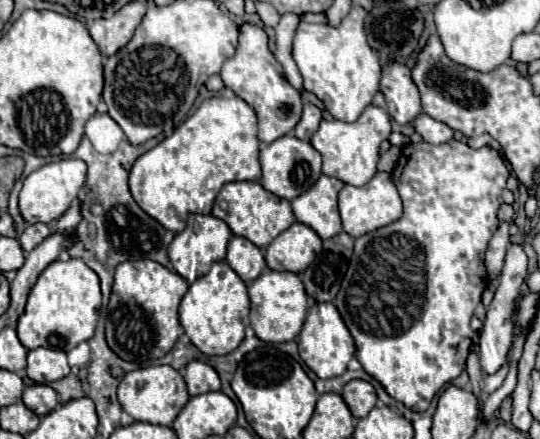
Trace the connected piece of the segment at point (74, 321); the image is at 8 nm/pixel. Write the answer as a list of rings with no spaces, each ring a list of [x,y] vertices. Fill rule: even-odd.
[[[81,259],[53,261],[33,285],[27,307],[17,323],[19,341],[27,349],[49,347],[71,351],[75,345],[89,341],[95,333],[97,311],[101,307],[99,277]]]

